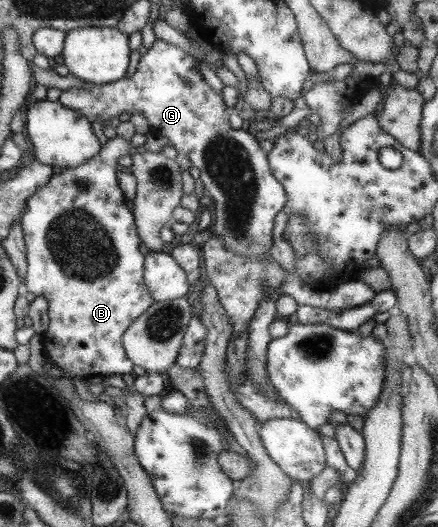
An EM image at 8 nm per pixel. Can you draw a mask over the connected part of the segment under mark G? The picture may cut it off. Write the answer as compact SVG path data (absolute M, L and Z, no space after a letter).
M155 39L151 47L146 50L146 53L140 56L135 74L133 74L131 78L127 78L125 76L115 82L110 82L103 85L83 82L82 87L72 87L70 89L62 90L58 97L58 101L63 106L79 112L79 114L83 115L90 122L90 124L94 120L101 123L103 120L109 120L113 116L118 116L121 113L131 115L132 112L141 112L148 122L150 130L149 134L166 138L169 146L173 147L177 153L185 154L185 156L187 156L190 160L191 165L199 169L200 179L198 185L201 186L198 187L205 188L205 190L209 193L209 196L211 196L211 202L213 202L213 222L210 223L212 230L211 233L222 242L223 248L231 254L238 254L239 256L244 256L245 258L268 258L270 257L270 248L272 245L272 228L274 227L274 218L285 204L286 192L283 190L281 184L273 178L273 175L268 167L266 154L261 151L258 146L258 142L251 134L251 130L246 127L242 130L233 130L229 126L227 121L229 109L223 104L220 93L221 92L211 90L211 87L203 80L200 68L198 67L198 61L195 60L195 58L174 44Z

